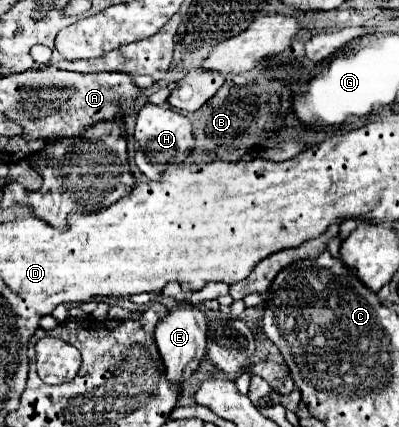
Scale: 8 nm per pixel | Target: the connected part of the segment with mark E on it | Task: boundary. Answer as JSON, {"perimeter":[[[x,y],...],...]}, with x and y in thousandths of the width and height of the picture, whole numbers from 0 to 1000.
{"perimeter":[[[469,705],[439,710],[439,719],[404,747],[388,766],[393,822],[414,855],[414,878],[424,883],[424,902],[449,902],[474,888],[514,836],[514,789],[519,789],[519,747],[514,733],[494,714],[469,714]]]}

